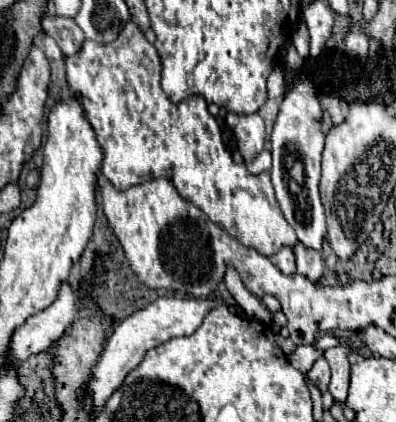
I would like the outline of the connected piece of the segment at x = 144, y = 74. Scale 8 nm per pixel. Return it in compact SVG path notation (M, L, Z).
M127 22L121 34L107 44L97 44L85 40L75 56L65 58L69 88L81 98L87 120L97 132L97 140L103 148L103 168L101 174L117 188L127 190L141 182L153 178L167 178L173 182L177 192L203 210L211 222L219 224L229 236L237 238L241 244L259 250L265 256L275 254L281 246L297 246L295 230L289 226L281 208L277 206L273 184L269 172L253 176L247 172L245 164L235 164L231 152L221 140L221 128L217 120L209 114L207 102L201 96L191 96L179 104L169 102L159 82L159 54L153 44L149 44L135 22Z

